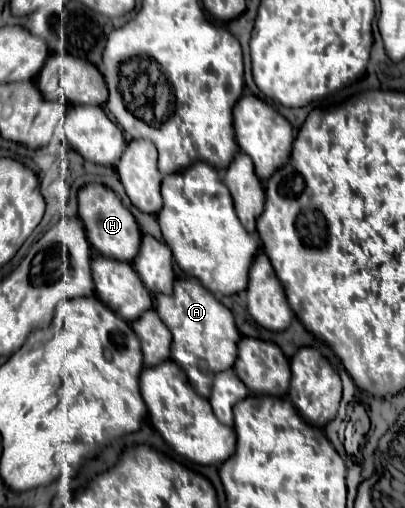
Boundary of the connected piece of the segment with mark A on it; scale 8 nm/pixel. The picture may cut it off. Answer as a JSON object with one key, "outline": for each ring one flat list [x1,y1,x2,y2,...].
{"outline":[[177,278,173,282,171,294,157,294,155,310,171,330,171,360,185,370,191,380,191,386,203,398,209,398,211,388,211,374,215,370,227,370,235,362,237,342,241,338,233,314,227,306,223,306,207,288,199,284,197,278]]}

